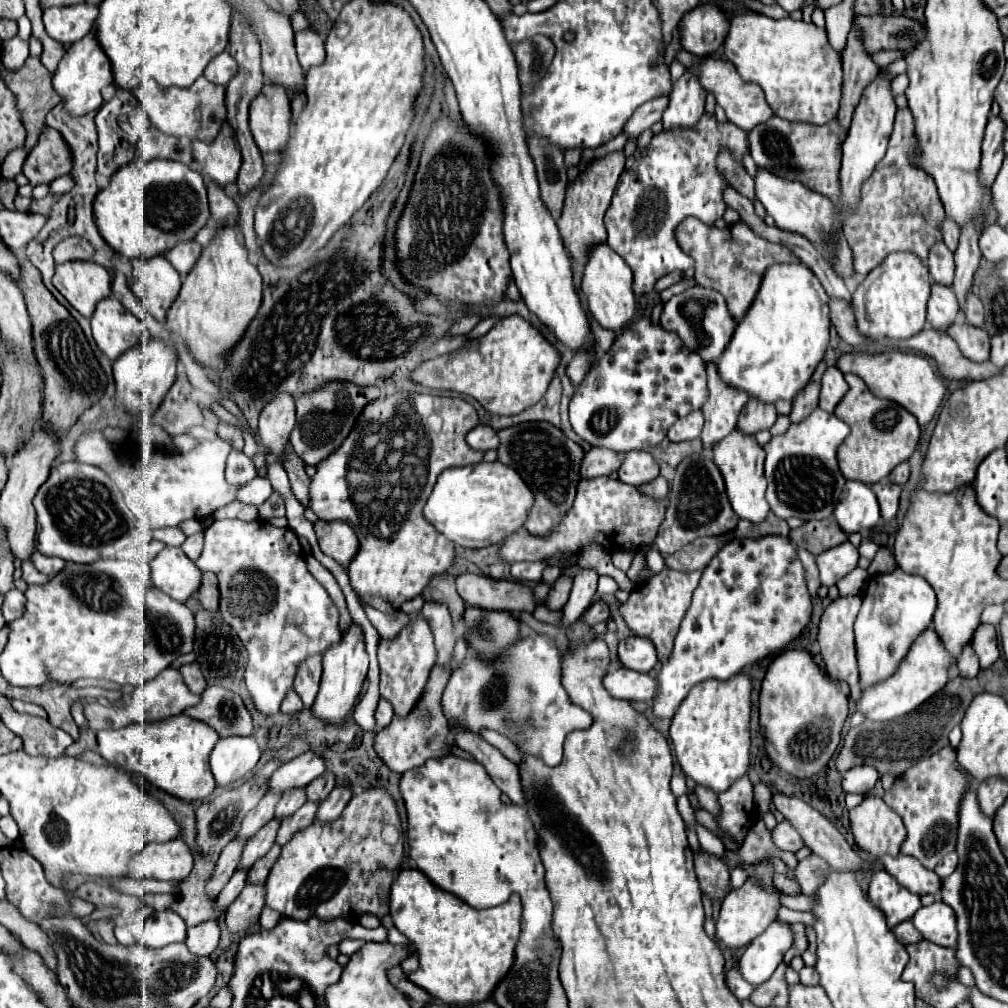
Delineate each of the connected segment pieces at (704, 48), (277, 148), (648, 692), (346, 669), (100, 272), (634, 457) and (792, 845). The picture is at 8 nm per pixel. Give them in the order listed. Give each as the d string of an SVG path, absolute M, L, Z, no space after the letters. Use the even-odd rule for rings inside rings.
M700 4L680 20L680 40L684 50L696 56L710 56L726 38L726 10L716 4ZM714 32L714 42L704 44L704 34Z
M264 84L262 92L250 104L250 132L260 152L282 152L290 138L290 96L282 86Z
M620 666L620 668L614 668L606 674L604 688L614 698L648 702L656 694L656 680L650 678L648 674L640 674L640 672L634 672L634 670Z
M352 622L348 630L342 632L338 644L332 644L322 654L322 680L316 702L312 706L314 716L330 724L342 724L346 714L350 714L358 702L362 684L366 680L366 672L368 672L368 652L364 644L364 634L362 628Z
M94 262L58 264L52 282L84 318L90 318L96 304L112 294L110 272Z
M632 450L626 454L626 460L620 466L618 476L622 482L632 486L648 484L658 476L658 462L652 458L652 454L644 450Z
M782 820L774 830L772 830L774 842L778 848L782 850L790 850L790 852L798 852L804 844L802 838L798 836L798 832L794 832L794 828L790 828L790 824L786 824L786 820Z

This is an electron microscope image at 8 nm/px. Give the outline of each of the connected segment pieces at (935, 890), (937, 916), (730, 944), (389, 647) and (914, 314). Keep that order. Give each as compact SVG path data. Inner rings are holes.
M882 856L880 862L884 864L886 872L892 874L900 884L904 884L910 892L922 896L922 894L932 894L936 898L940 898L940 888L942 888L942 878L932 872L926 870L918 860L910 858L910 856Z
M938 900L930 906L922 906L914 918L914 926L922 932L922 936L938 946L956 946L958 942L958 928L956 928L956 916L954 910Z
M762 860L756 864L754 878L748 878L742 888L732 890L724 898L720 906L720 916L716 920L716 936L720 940L718 944L724 950L734 950L734 948L750 944L756 936L760 936L770 926L770 922L776 920L778 908L780 908L780 890L774 886L772 878L774 878L772 862Z
M414 618L412 624L404 628L396 640L382 638L378 646L378 662L380 662L380 696L390 700L396 714L400 716L408 714L420 700L430 670L436 664L436 648L428 622L422 618Z
M892 252L886 260L874 268L852 296L858 328L864 336L880 340L884 336L894 340L906 340L918 334L926 324L926 302L930 298L930 274L928 268L914 252Z

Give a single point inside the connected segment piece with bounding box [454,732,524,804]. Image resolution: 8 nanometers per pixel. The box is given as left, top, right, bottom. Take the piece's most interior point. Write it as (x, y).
(504, 774)

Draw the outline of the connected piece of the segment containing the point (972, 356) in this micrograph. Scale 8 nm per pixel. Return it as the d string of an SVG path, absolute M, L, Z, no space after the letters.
M954 322L946 334L954 336L960 352L972 362L986 362L990 358L990 336L984 328Z

